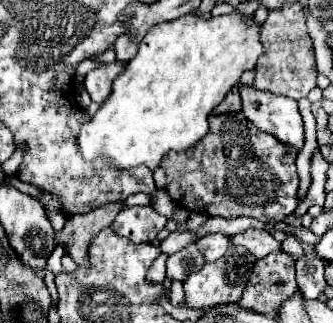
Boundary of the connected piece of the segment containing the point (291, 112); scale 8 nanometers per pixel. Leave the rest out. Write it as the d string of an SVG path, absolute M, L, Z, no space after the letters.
M239 85L237 89L243 99L243 113L253 125L297 149L303 147L303 121L297 101L255 87Z

